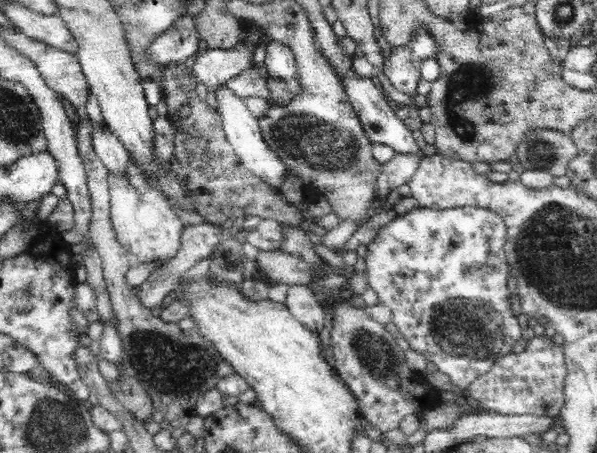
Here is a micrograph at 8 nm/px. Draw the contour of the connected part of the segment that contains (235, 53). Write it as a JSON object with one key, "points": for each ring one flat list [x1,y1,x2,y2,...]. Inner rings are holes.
{"points":[[254,29,248,37,232,47,232,49,210,49,199,51,196,61,191,67,191,73,196,82,206,86,206,102,212,110,217,109,215,92,220,86,232,78,235,78,244,68,254,67,254,50,262,45,260,39,262,30]]}

